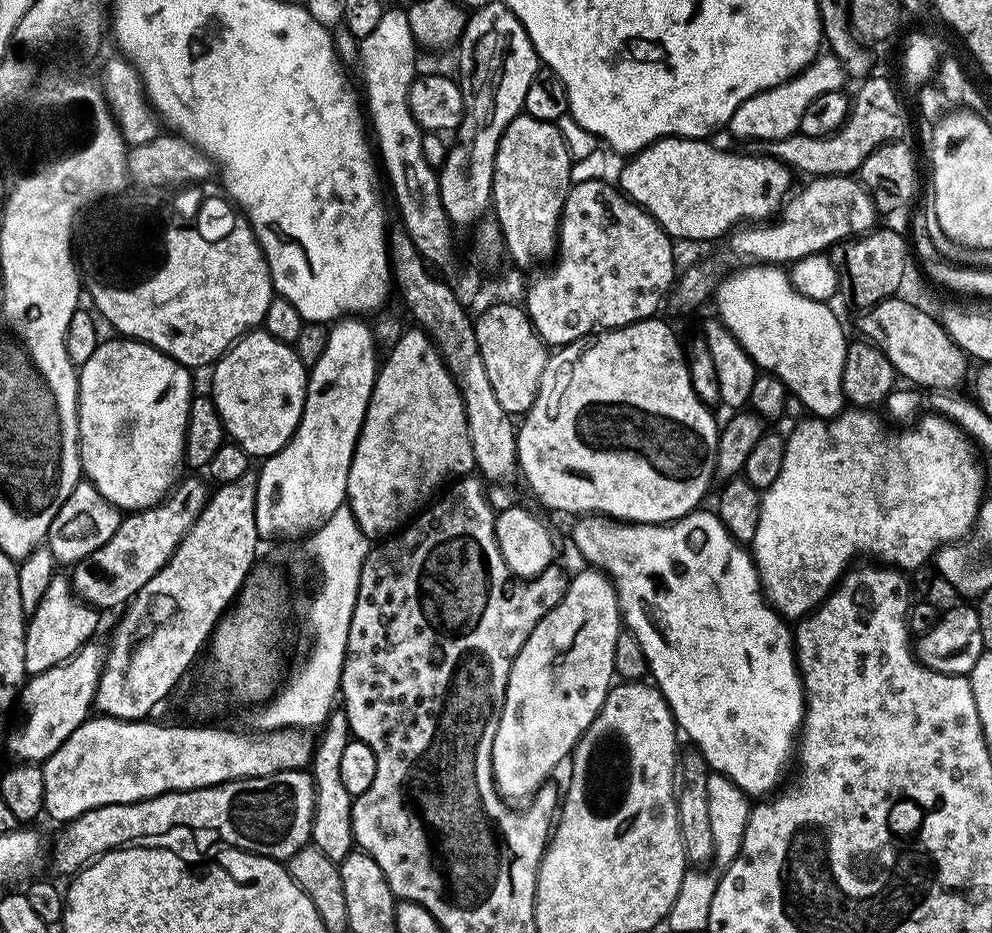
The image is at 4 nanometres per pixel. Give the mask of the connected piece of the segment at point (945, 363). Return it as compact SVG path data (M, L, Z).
M893 298L891 300L883 300L881 304L875 304L874 307L867 309L863 313L864 316L860 320L859 335L863 339L873 343L882 350L882 354L886 354L886 358L890 358L890 362L894 366L897 377L909 380L909 385L915 386L917 389L936 388L941 393L948 394L956 388L960 383L967 381L970 376L970 358L948 337L948 331L944 329L944 325L940 323L935 315L932 316L928 312L923 312L916 304L911 304L908 300L900 300L901 298Z

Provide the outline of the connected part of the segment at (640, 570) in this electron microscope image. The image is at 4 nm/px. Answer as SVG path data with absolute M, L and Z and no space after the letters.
M694 511L671 524L629 524L607 516L588 514L577 519L580 521L572 528L572 540L576 543L577 550L588 559L587 563L605 573L611 580L620 603L623 627L632 632L634 638L638 638L642 654L646 654L651 679L672 711L677 729L683 735L685 732L696 743L693 744L695 751L702 753L704 761L713 773L725 776L730 782L737 784L750 798L764 798L781 787L780 779L783 778L788 763L791 760L793 763L794 753L798 748L798 737L804 723L804 683L800 680L800 669L796 666L794 632L789 621L785 620L771 603L766 602L760 587L760 575L756 572L756 564L749 549L737 544L715 511L704 511Z

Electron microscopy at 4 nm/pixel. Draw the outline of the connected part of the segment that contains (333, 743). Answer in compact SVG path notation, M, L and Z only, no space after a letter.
M333 710L319 729L318 739L312 750L312 763L310 775L316 787L316 805L312 815L312 838L310 843L326 858L337 862L345 860L354 850L356 839L352 826L352 801L353 797L342 786L342 774L340 767L342 763L342 750L346 750L350 739L350 722L343 710Z

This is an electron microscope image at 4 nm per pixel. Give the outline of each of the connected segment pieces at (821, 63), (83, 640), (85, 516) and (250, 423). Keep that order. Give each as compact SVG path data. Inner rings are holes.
M830 52L817 55L799 75L744 100L728 120L727 131L742 140L784 140L799 131L802 116L810 102L824 93L841 91L845 82L848 82L848 75L843 61Z
M58 574L46 586L42 602L27 617L24 629L24 671L28 676L37 676L54 666L66 663L83 644L89 643L100 624L101 613L91 604L85 604L72 590L72 581L67 575Z
M81 479L74 490L70 490L70 498L62 502L58 514L54 514L54 522L50 522L48 527L46 546L54 554L57 565L74 566L82 558L94 554L94 550L106 546L106 542L114 538L121 519L121 509L106 502L106 498L98 494L98 490L88 479Z
M253 330L240 337L215 363L211 397L216 401L218 414L224 420L229 433L236 432L235 439L245 442L253 436L256 444L247 445L249 457L267 458L281 451L294 434L303 414L306 402L309 369L298 358L295 347L284 344L269 332Z

